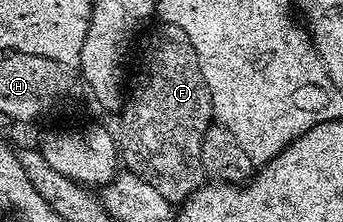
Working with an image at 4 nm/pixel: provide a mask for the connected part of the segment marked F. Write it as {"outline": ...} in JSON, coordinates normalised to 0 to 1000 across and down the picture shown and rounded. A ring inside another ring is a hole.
{"outline":[[[484,99],[464,113],[417,221],[382,419],[373,414],[356,477],[341,631],[367,766],[449,833],[475,887],[516,923],[595,829],[592,617],[624,514],[557,176],[522,113]]]}

